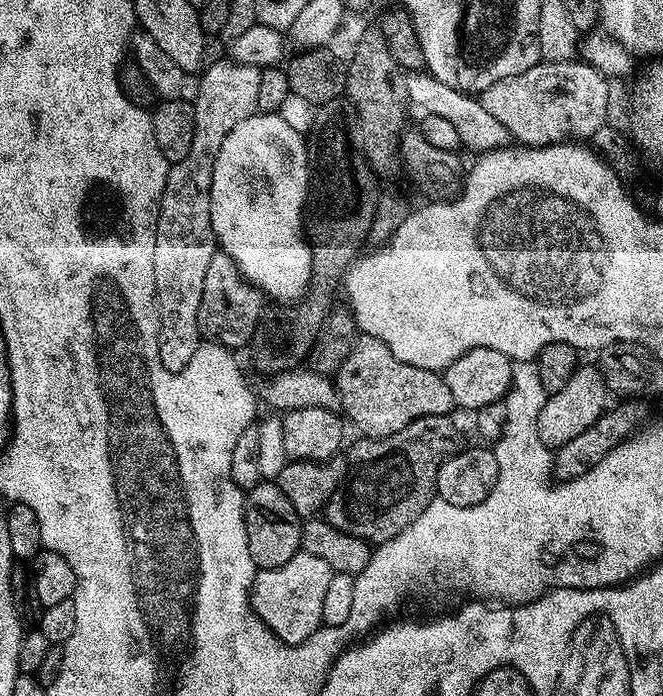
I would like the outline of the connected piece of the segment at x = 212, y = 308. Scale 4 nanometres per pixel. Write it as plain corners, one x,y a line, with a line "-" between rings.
217,250
210,258
210,266
202,285
202,306
198,306
201,337
205,341
213,340
213,345
229,350
247,349
251,345
254,330
265,315
264,304
264,293
240,275
238,266
225,252

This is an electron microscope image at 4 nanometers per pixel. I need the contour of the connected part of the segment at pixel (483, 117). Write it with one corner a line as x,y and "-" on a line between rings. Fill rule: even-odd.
427,70
409,71
404,77
404,85
409,105
413,109
420,108
421,113
429,112
447,118
458,129
461,145
465,149
469,148
472,154
492,152
495,148
505,147
509,143
510,137
506,126
502,126
502,122
497,122
482,107
482,102
475,95
454,90
454,86
446,86
446,82
438,82
438,78
431,76

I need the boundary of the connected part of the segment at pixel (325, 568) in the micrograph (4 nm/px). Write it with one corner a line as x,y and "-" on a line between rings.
303,550
294,554
290,562
286,562
277,568
262,568
257,571
252,580
250,603
256,619
261,620
283,644
301,644
315,637
316,631
323,625
322,602
325,601
326,590
329,589
330,580
333,575
330,562
317,558

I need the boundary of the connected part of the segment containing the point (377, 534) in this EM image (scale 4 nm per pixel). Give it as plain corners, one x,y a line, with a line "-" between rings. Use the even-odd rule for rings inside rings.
451,415
418,418
410,422
410,426
396,432
398,448
406,450
406,460
410,462
410,468
414,472
408,478
404,476
404,482
398,484
398,492
378,496
380,498
378,510
370,508
370,510
364,510
362,514
352,514
352,516
338,514
338,512
330,514
334,510
330,510
330,505
325,504
322,509
323,519
327,520
330,526
351,536
362,538
372,546
385,544
392,536
397,536
402,530
406,530
406,526
410,526
410,522
414,522
414,518
418,518
418,514
422,514
422,510
426,510
426,506
433,503
436,496
436,479
442,462
461,451
460,432
452,419

